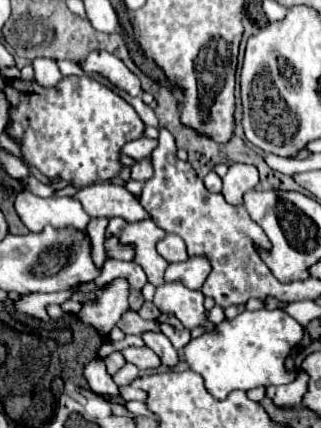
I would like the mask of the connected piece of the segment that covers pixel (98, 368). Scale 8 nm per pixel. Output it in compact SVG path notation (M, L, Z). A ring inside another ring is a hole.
M94 359L86 365L84 375L88 379L88 385L98 395L118 395L118 385L114 383L112 375L106 371L106 365L100 359Z

